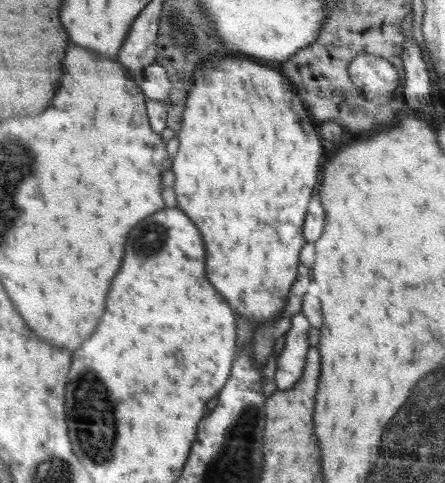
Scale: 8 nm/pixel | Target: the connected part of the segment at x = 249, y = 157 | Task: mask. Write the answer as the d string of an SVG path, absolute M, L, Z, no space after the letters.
M218 57L216 60L211 59L209 62L205 62L203 66L199 66L195 70L193 74L195 82L193 88L189 90L185 102L181 122L182 128L177 133L180 146L176 154L172 156L173 165L171 170L176 177L174 192L176 193L176 200L178 200L178 208L182 212L186 212L186 216L190 216L190 220L194 220L196 228L202 232L202 238L204 238L204 244L206 244L206 276L208 276L210 284L226 298L226 302L234 308L234 312L238 316L244 316L246 320L250 320L253 326L257 326L268 324L277 319L286 307L288 292L290 292L290 288L296 280L298 256L300 256L300 250L304 246L302 226L304 226L306 206L308 206L308 202L311 202L311 198L319 186L319 178L322 174L320 160L322 160L326 144L323 142L311 115L305 109L301 98L295 93L291 82L280 71L268 67L268 65L250 61L247 57Z

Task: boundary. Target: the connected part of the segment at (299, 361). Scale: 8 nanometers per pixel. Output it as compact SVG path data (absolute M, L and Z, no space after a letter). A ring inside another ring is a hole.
M294 314L291 327L285 333L285 347L277 358L275 383L278 391L292 388L301 378L306 366L310 324L304 314Z

